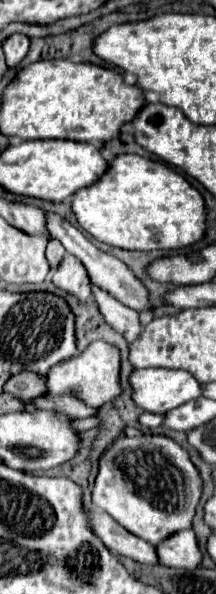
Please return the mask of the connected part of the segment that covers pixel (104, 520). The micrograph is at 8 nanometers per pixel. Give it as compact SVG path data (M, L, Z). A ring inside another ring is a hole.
M106 512L90 514L90 526L114 556L128 556L140 564L158 564L156 548L146 540L130 534Z

